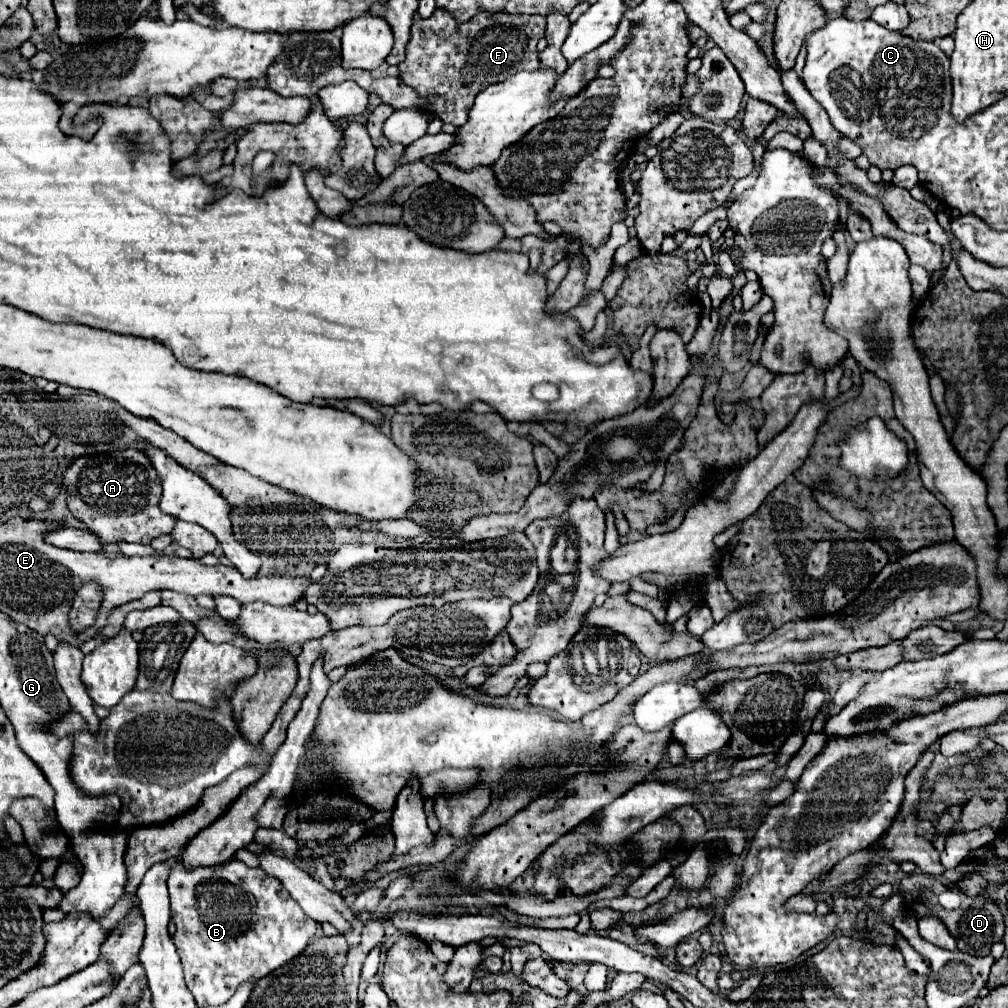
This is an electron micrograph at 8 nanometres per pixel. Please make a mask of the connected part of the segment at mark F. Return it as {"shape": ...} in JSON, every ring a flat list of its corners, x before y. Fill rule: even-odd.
{"shape":[[436,8,430,18,418,18,412,24,406,60,398,66,400,78,420,94,436,94,432,112,442,122,460,128,466,124,472,100,480,90,506,80,512,72,540,68,536,42,544,36,544,32,546,18,538,14,480,12,468,22,454,22,448,12]]}

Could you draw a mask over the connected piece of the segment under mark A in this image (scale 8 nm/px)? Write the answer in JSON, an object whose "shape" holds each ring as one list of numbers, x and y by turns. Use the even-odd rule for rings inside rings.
{"shape":[[114,450,112,458,100,458,100,464,96,464,96,458,80,456,64,470,62,484,66,488,68,510,102,542,150,544,152,538,170,534,176,524,174,516,158,508,162,496,160,480,140,450]]}

